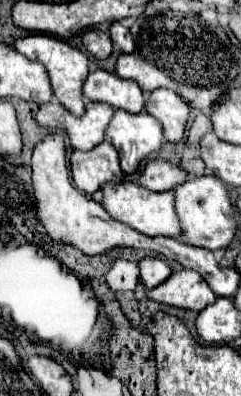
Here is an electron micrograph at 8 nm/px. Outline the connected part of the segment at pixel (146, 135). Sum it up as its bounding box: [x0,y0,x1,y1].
[105,110,163,174]

